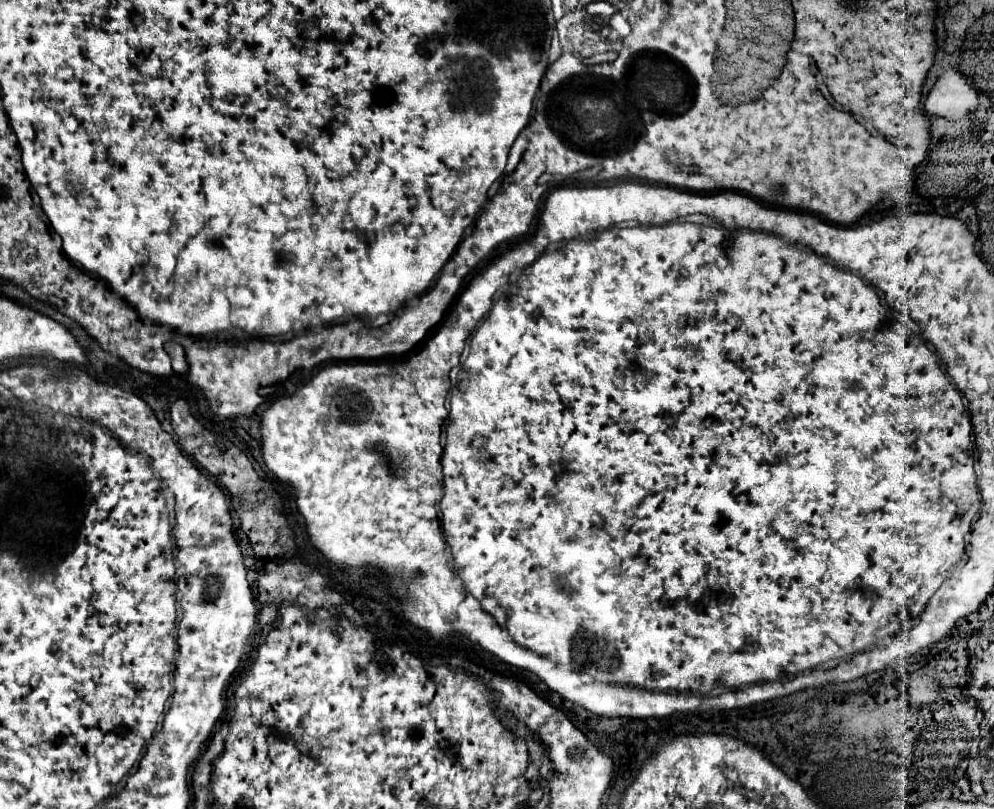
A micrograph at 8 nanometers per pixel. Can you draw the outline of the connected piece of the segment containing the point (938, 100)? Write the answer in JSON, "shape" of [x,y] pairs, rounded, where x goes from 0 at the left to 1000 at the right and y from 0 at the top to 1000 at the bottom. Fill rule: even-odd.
{"shape":[[[953,88],[939,105],[931,122],[931,140],[935,145],[949,147],[971,147],[979,145],[983,135],[983,112],[963,90]]]}

